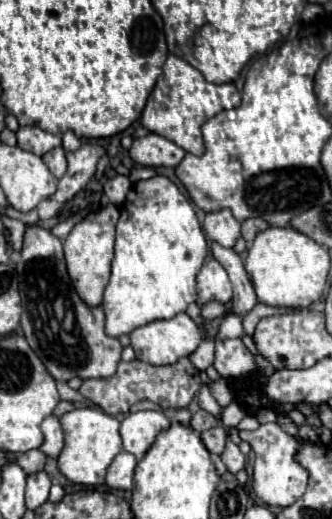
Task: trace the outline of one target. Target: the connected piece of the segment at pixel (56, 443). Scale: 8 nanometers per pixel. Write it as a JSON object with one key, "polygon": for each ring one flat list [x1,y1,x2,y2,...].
{"polygon":[[49,415,43,423,41,423,41,431,45,435,45,443,39,447,45,455,49,457,57,457,63,449,63,441,65,441,65,433,63,433,63,427,61,427,61,421,59,417,55,415]]}

